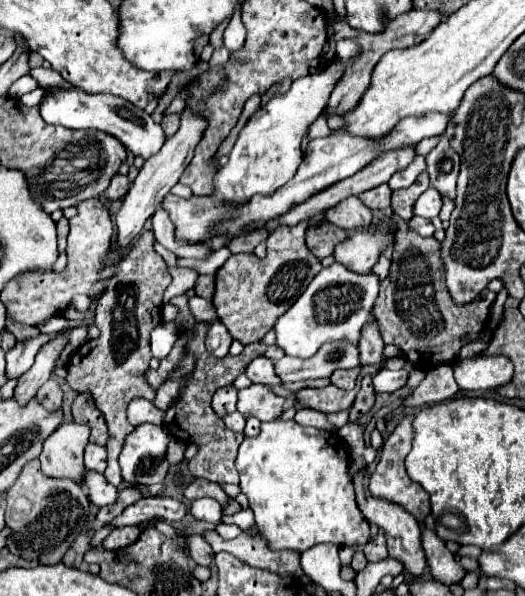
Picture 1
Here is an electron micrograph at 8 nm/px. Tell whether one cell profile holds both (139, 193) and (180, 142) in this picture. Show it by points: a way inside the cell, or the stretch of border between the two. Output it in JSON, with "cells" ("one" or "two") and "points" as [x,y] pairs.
{"cells":"one","points":[[163,171]]}

